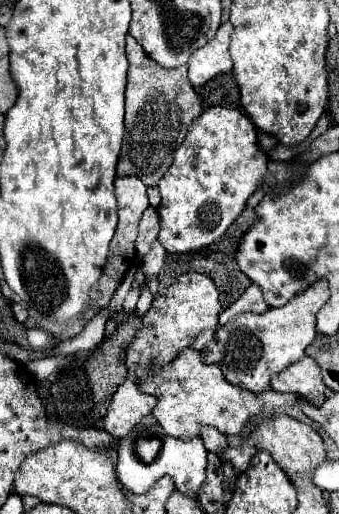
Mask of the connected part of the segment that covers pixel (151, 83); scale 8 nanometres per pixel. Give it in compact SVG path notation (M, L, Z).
M127 35L127 91L125 91L125 139L117 163L117 175L139 177L147 187L167 173L173 163L175 149L183 143L187 127L201 115L203 105L187 79L187 67L165 69L151 61L139 43Z

